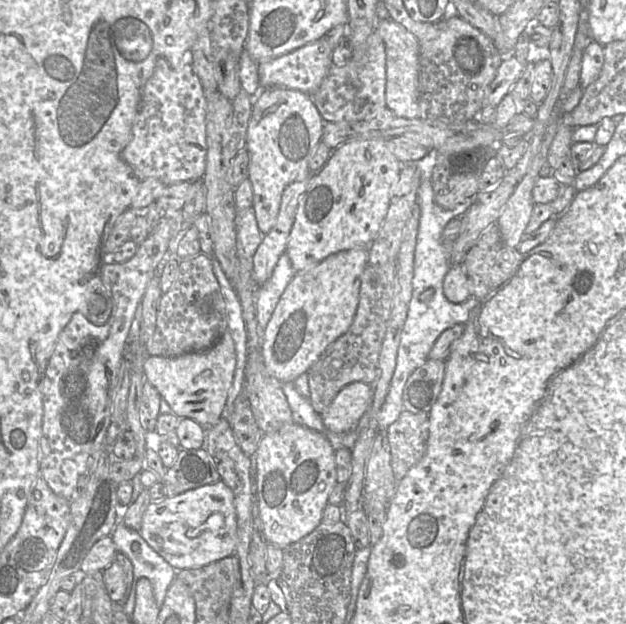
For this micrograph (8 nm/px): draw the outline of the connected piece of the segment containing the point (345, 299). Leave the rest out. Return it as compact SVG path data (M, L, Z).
M357 247L295 274L267 324L260 346L267 370L280 383L294 383L350 328L358 308L361 275L368 264L368 247Z

